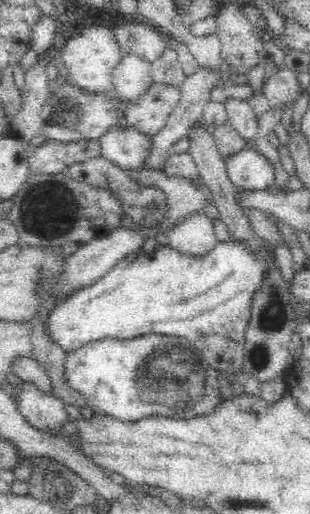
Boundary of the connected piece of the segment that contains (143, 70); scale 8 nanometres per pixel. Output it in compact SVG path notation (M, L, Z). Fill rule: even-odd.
M132 50L125 51L113 69L112 83L116 96L129 103L135 102L152 83L151 71L152 62L149 59Z

